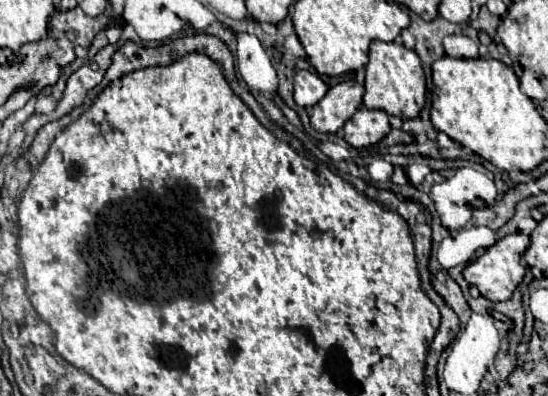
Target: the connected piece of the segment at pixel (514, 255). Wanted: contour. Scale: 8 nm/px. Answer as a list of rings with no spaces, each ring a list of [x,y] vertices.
[[[514,233],[514,235],[506,235],[500,241],[496,241],[492,247],[486,249],[486,253],[482,257],[478,257],[476,261],[472,261],[470,265],[466,265],[464,269],[464,279],[478,287],[480,295],[490,299],[490,301],[506,301],[508,297],[512,297],[514,289],[522,283],[524,279],[524,265],[522,265],[522,255],[530,245],[530,237],[522,235],[522,233]]]

